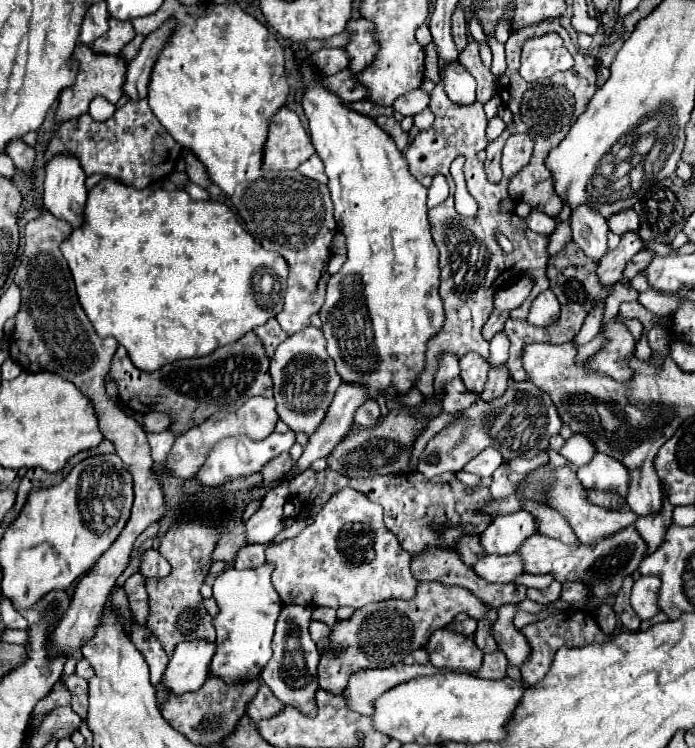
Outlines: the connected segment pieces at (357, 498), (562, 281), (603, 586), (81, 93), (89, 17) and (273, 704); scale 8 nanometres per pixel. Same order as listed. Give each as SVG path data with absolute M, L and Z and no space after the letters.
M342 488L342 490L338 490L338 492L322 506L322 510L316 514L314 522L308 524L298 536L288 538L288 540L284 540L284 542L280 542L280 544L274 544L274 546L268 546L268 548L266 548L266 562L268 562L268 564L274 564L272 586L274 586L274 590L278 592L282 604L300 604L300 606L314 606L314 608L316 608L316 606L330 606L330 608L352 606L352 608L358 610L358 608L362 608L362 606L366 606L366 604L382 602L382 600L390 600L390 598L410 600L410 598L414 596L414 590L416 590L416 584L418 584L418 582L412 578L412 574L410 574L410 568L408 568L410 560L412 560L412 554L410 554L410 552L404 552L404 550L400 548L400 544L396 544L396 536L392 536L392 532L388 532L388 530L384 528L382 508L380 508L378 504L372 504L364 494L356 492L354 488Z
M570 240L558 254L550 256L548 260L548 266L546 266L546 276L550 280L550 290L558 296L560 304L562 304L562 314L560 318L550 326L550 328L528 328L526 320L508 320L506 322L506 328L504 332L508 334L510 338L510 358L508 358L508 370L510 370L510 376L512 380L520 382L520 380L526 380L524 376L524 368L520 364L520 348L528 342L528 340L540 340L540 342L550 342L550 344L564 344L564 342L570 342L582 328L582 322L584 318L588 316L588 312L592 310L592 306L598 302L598 300L604 300L608 296L608 292L612 288L606 288L598 282L598 276L596 276L596 266L598 264L592 264L592 260L588 260L580 248Z
M628 526L620 532L616 532L614 536L598 540L598 544L594 548L588 548L586 544L582 544L578 548L568 546L560 540L548 538L538 532L520 544L516 554L522 558L526 574L552 574L558 582L580 580L592 590L592 596L602 598L606 594L612 594L612 596L618 594L624 576L638 570L638 566L644 558L644 550L646 550L644 540L638 536L634 526Z
M80 44L74 48L72 60L78 62L78 76L72 88L66 88L60 94L58 100L58 108L56 108L56 122L64 124L66 120L78 118L82 114L88 112L88 104L92 102L92 98L96 96L104 96L108 102L116 104L120 100L120 90L124 84L124 72L126 72L126 64L118 58L118 56L92 56L90 46Z
M96 2L88 6L82 28L80 28L80 42L92 42L98 36L102 36L108 30L108 22L110 18L108 18L104 2Z
M262 684L258 688L256 696L248 702L246 716L250 716L256 722L256 720L264 720L268 716L274 716L276 712L280 712L280 708L284 708L284 704L272 694L272 690L266 684Z

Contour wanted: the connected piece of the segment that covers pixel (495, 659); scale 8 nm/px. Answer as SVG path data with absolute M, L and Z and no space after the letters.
M498 648L490 654L484 654L482 668L476 672L476 676L486 678L486 680L502 680L502 678L506 678L506 668L508 668L508 660L506 660L504 652Z

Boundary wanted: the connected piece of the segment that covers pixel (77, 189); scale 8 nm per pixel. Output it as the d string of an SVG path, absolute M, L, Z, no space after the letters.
M56 156L46 168L44 206L58 220L66 220L72 228L84 224L84 204L88 190L84 186L86 174L72 156Z

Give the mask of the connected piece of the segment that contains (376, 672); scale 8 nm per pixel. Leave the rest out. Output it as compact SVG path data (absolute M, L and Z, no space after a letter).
M396 664L396 666L388 666L388 668L366 668L366 670L354 672L350 676L348 686L344 688L342 696L350 710L370 716L372 700L376 700L376 696L382 696L388 688L392 688L396 684L408 682L416 676L436 674L436 672L444 672L444 670L438 670L432 664L426 664L426 666Z

